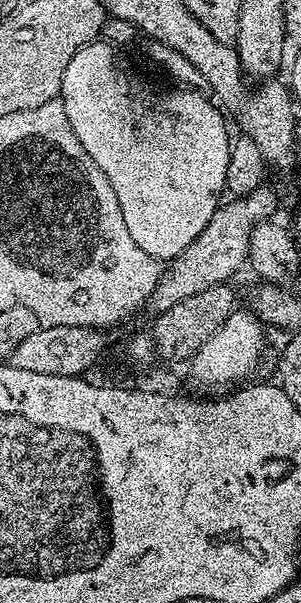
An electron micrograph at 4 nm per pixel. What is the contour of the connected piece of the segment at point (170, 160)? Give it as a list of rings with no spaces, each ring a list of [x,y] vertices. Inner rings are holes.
[[[95,41],[79,49],[76,57],[72,57],[68,69],[64,69],[62,74],[60,98],[64,105],[64,113],[68,113],[72,133],[76,133],[80,145],[84,145],[84,153],[88,153],[88,157],[92,157],[92,161],[96,161],[96,165],[100,165],[104,177],[108,177],[108,185],[112,185],[112,193],[116,193],[116,201],[120,201],[120,213],[124,213],[124,225],[128,225],[128,233],[132,233],[132,241],[136,241],[136,245],[140,245],[140,249],[144,249],[144,253],[148,253],[152,258],[169,261],[184,249],[188,249],[188,245],[192,245],[192,241],[196,241],[196,237],[200,237],[200,233],[204,233],[204,225],[208,225],[208,221],[212,221],[212,213],[219,207],[220,200],[226,191],[226,174],[228,173],[232,135],[226,132],[227,116],[220,110],[219,104],[209,98],[206,100],[201,95],[203,93],[201,90],[174,85],[171,86],[171,91],[153,91],[144,80],[133,79],[118,64],[117,53],[119,52],[105,41]]]

